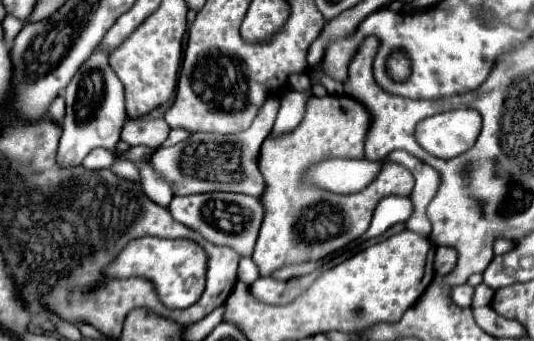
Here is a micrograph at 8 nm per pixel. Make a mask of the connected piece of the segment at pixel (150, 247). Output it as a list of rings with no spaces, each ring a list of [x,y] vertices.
[[[145,236],[145,238],[131,240],[115,256],[115,260],[103,270],[103,274],[109,278],[121,278],[121,280],[131,278],[131,276],[145,278],[155,286],[155,292],[159,300],[163,302],[163,306],[167,306],[169,310],[189,308],[203,294],[205,280],[207,280],[205,278],[207,276],[207,254],[193,240],[185,240],[185,238],[165,240],[165,238]]]

